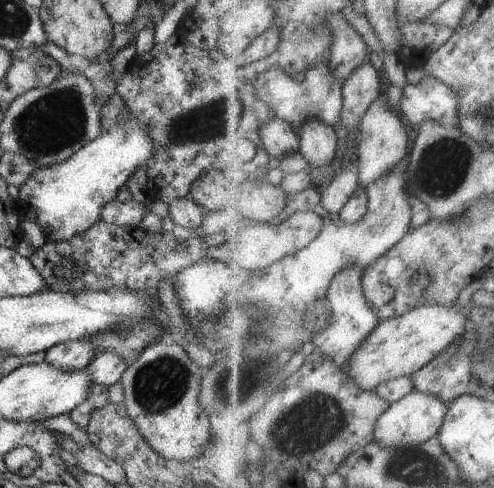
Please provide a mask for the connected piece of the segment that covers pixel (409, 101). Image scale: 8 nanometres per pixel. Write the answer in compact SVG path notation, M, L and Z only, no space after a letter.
M426 74L417 85L406 86L401 105L402 116L412 123L425 123L427 120L437 120L461 128L460 96L447 82L437 76Z

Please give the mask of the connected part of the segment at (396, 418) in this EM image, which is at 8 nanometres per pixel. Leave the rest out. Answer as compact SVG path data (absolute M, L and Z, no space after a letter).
M416 390L400 402L394 403L392 408L380 417L375 430L375 440L391 449L404 445L424 444L441 433L449 406L449 403L437 396Z

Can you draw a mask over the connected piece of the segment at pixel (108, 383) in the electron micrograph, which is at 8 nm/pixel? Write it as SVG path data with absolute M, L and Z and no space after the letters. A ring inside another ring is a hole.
M102 351L94 356L87 366L89 380L92 383L110 388L119 382L128 368L128 363L116 353Z

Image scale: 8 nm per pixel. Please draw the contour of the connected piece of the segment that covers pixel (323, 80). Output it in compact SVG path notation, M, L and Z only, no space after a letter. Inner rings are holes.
M322 63L310 69L307 79L300 82L283 68L276 67L262 73L257 80L259 99L270 103L277 110L277 117L288 119L299 128L311 118L321 118L332 126L339 125L345 107L344 82L332 70L330 63Z

